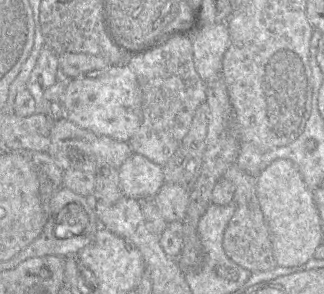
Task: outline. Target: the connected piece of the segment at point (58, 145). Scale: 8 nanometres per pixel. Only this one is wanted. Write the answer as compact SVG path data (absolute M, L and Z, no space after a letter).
M64 117L53 122L47 153L63 171L80 170L96 175L98 169L103 166L118 169L133 151L128 142L118 141L106 135L96 135Z

